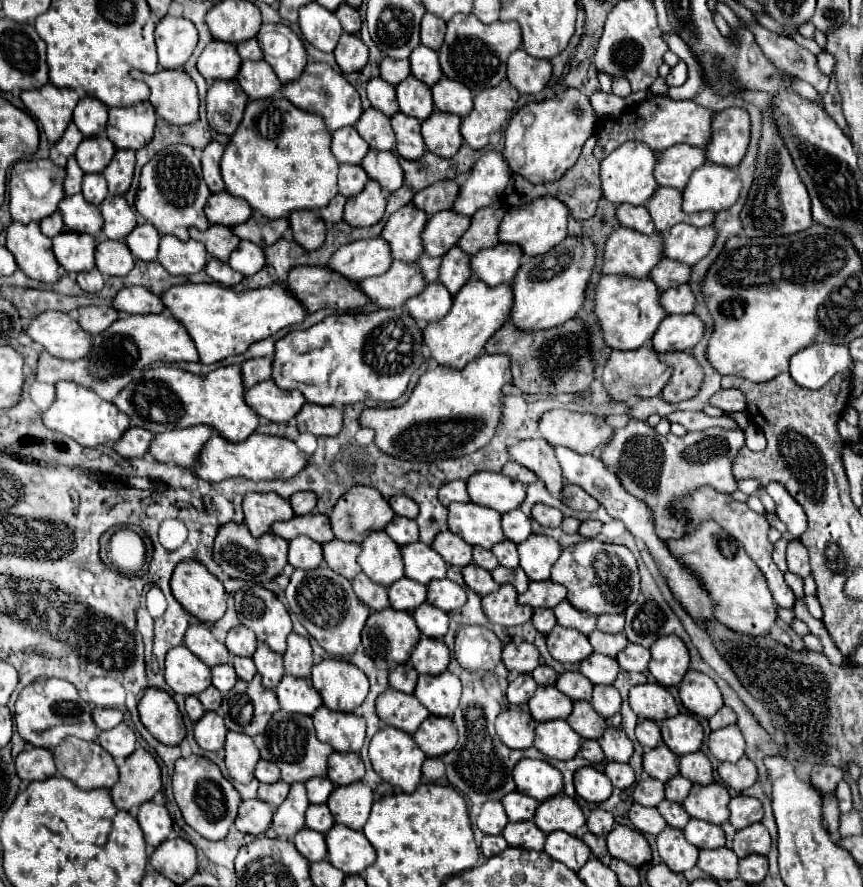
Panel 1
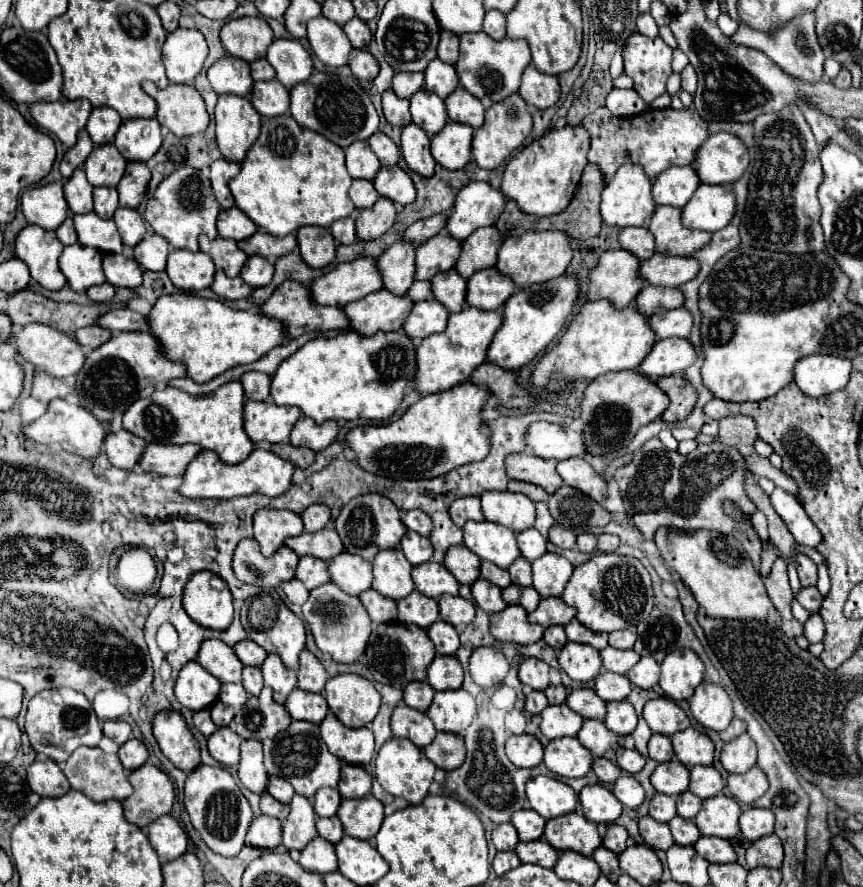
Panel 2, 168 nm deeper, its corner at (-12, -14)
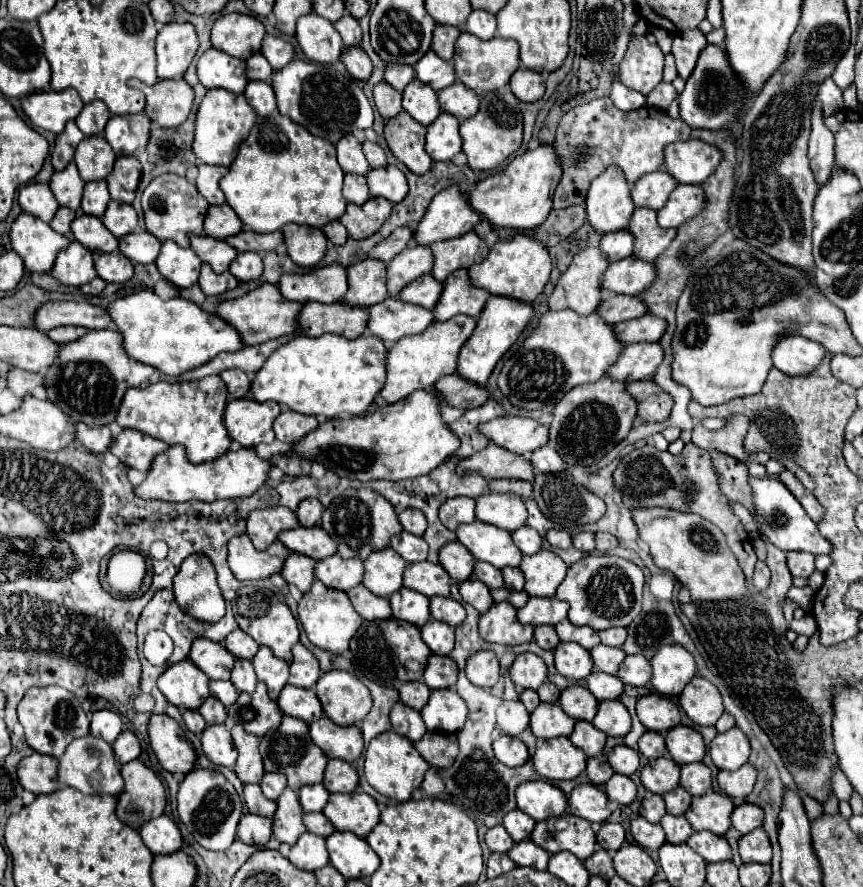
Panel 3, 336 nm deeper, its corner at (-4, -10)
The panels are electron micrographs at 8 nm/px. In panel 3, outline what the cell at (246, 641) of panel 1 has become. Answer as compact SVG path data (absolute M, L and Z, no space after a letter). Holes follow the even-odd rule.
M242 629L232 631L224 645L236 659L252 659L252 655L258 651L258 643L254 643L254 639L250 639L250 635L246 635Z

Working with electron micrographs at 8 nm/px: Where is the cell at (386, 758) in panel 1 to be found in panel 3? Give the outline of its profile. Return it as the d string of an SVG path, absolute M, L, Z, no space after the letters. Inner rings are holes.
M386 731L384 735L378 735L370 741L368 749L366 749L366 763L364 763L364 775L368 779L368 783L382 795L386 797L392 797L396 801L408 801L412 797L412 791L420 787L422 779L424 779L424 773L426 769L430 767L422 755L414 749L414 745L394 733L394 731Z

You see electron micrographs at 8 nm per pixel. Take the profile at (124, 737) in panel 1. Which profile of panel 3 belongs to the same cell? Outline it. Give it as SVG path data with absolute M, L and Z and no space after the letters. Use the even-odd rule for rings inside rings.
M124 731L114 741L112 749L114 749L114 755L116 755L118 763L124 765L124 763L128 763L128 761L132 761L140 755L140 741L132 731Z

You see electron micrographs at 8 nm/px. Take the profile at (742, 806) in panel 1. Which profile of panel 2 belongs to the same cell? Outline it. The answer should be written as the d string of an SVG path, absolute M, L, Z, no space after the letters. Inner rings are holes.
M748 809L740 815L740 831L746 839L756 841L774 833L774 813L770 809Z

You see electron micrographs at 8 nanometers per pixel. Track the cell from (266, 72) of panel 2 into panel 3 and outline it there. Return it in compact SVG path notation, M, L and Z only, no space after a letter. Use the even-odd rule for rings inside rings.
M256 53L246 61L246 75L250 81L268 81L272 75L272 67L262 53Z

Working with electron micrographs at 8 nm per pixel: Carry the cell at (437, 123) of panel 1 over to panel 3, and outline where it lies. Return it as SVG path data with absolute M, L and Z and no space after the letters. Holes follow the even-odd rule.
M440 113L434 123L430 123L426 133L426 151L434 161L450 161L462 151L462 137L458 133L460 121L450 113Z

